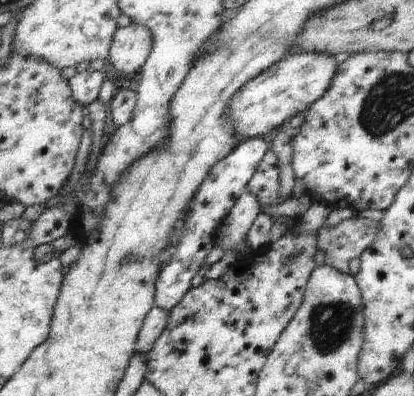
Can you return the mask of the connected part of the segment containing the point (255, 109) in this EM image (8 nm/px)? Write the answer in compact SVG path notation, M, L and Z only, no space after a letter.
M321 52L289 53L245 84L228 105L228 118L235 124L239 139L267 137L291 117L308 111L313 103L328 93L340 69L340 61L334 55Z

